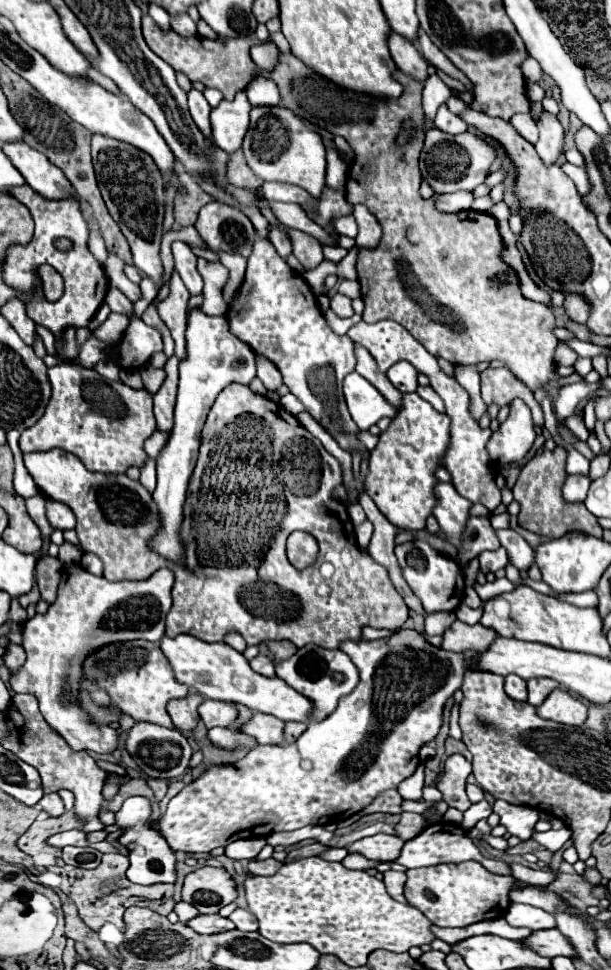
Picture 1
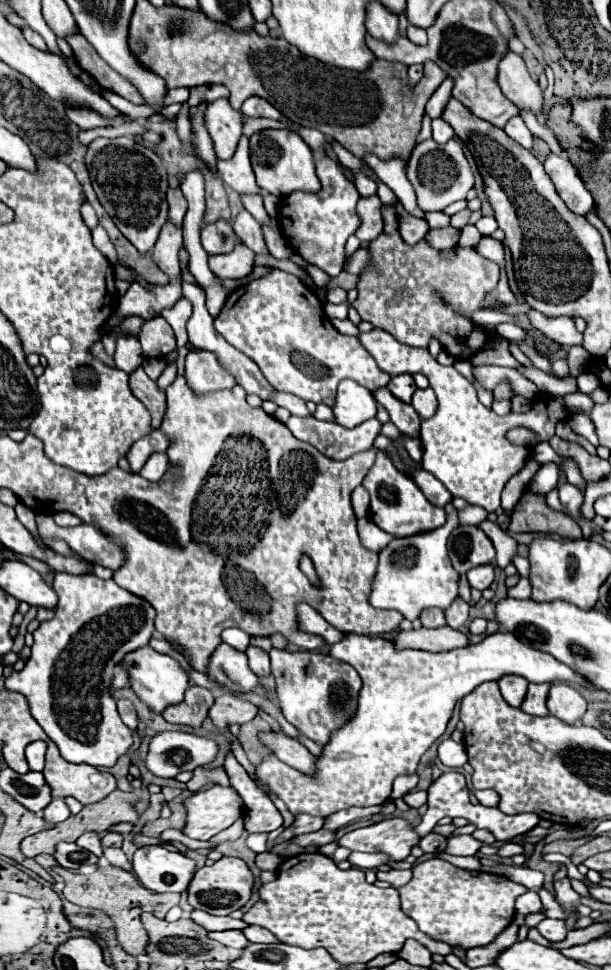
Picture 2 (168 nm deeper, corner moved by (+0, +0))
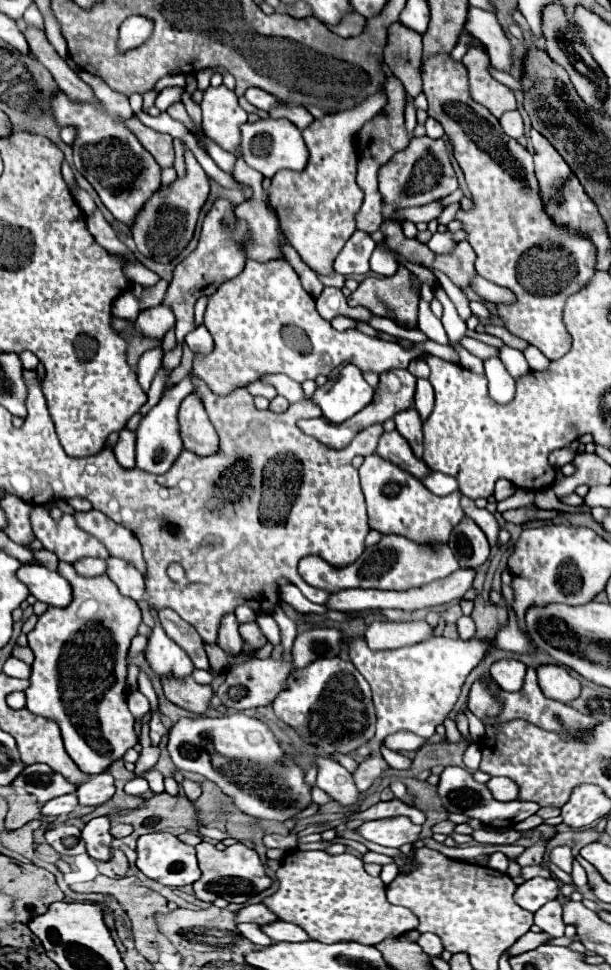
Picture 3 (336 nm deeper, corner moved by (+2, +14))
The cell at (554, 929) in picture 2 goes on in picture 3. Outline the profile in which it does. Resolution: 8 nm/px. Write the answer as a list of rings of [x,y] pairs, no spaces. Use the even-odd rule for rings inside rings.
[[[558,899],[546,903],[542,909],[538,909],[534,913],[534,923],[546,931],[550,937],[562,937],[562,925],[564,925],[564,919],[562,919],[562,905]]]

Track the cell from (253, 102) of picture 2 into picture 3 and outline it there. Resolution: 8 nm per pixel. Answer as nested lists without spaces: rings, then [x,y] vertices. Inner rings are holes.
[[[246,89],[244,97],[248,99],[248,103],[252,103],[254,107],[258,107],[258,109],[264,109],[264,111],[270,111],[272,107],[276,107],[276,105],[282,105],[282,103],[280,103],[276,97],[272,97],[270,93],[264,93],[262,89]]]

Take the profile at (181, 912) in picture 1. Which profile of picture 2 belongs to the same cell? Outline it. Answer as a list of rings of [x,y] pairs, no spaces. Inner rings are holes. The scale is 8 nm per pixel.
[[[192,911],[190,913],[190,919],[198,921],[208,931],[228,931],[228,929],[244,929],[244,927],[248,927],[248,923],[244,923],[242,919],[214,917],[214,915],[206,915],[204,911]]]

